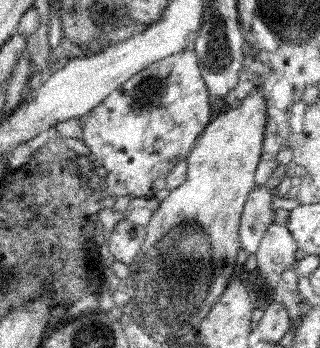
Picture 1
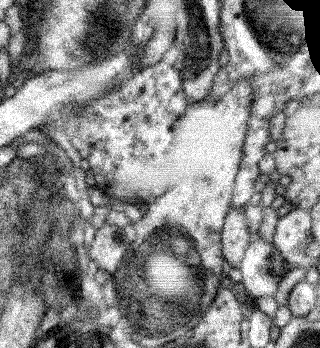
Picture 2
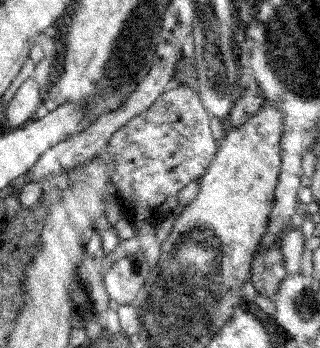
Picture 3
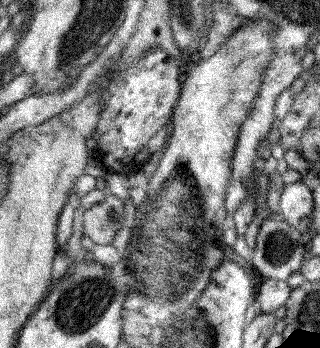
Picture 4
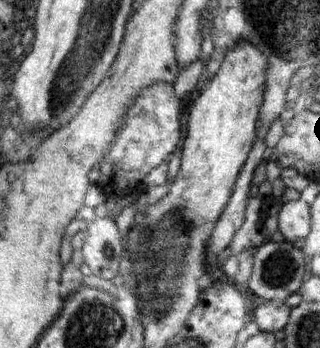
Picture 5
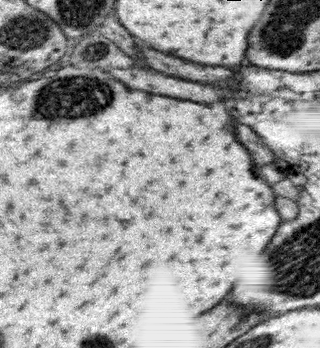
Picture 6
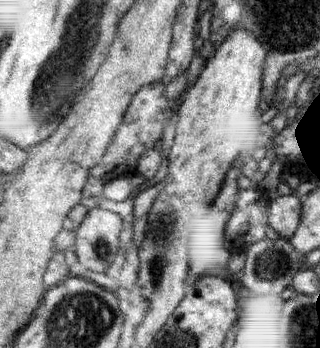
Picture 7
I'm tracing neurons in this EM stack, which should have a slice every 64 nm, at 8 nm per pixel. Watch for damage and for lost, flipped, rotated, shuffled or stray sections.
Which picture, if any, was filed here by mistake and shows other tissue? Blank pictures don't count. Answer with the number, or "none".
6

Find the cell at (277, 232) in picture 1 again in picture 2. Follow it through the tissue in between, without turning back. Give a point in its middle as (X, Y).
(263, 273)

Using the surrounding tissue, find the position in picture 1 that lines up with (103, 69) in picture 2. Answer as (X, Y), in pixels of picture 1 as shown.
(117, 61)

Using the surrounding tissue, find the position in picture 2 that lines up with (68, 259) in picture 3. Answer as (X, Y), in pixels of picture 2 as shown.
(48, 230)

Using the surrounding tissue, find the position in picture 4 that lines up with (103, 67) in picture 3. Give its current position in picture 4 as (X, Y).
(77, 19)

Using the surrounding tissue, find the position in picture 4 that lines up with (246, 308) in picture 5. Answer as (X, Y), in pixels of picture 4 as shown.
(252, 286)

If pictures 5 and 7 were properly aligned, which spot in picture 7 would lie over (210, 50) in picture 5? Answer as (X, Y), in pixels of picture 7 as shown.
(205, 48)

